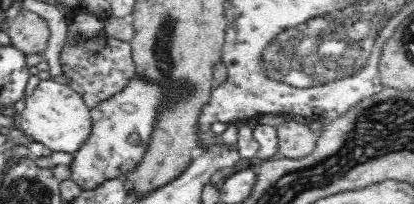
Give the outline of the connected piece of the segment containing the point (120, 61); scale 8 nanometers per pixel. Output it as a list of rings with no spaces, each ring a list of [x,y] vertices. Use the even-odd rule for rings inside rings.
[[[105,31],[93,40],[79,40],[74,45],[66,41],[60,53],[60,63],[63,76],[69,78],[66,84],[82,95],[90,109],[123,90],[136,74],[130,43],[116,40]]]

